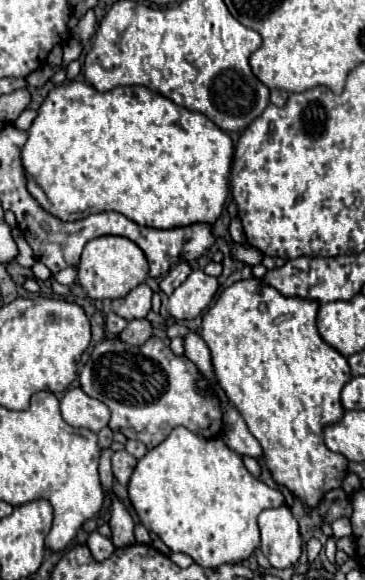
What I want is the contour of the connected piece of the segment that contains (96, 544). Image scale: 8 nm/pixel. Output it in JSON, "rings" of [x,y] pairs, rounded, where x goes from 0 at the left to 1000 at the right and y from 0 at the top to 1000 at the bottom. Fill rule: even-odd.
{"rings":[[[249,917],[244,931],[238,931],[238,941],[244,941],[244,948],[255,952],[255,962],[260,962],[260,966],[288,966],[288,962],[299,962],[299,959],[310,955],[310,948],[315,948],[310,934],[304,934],[293,924],[277,924],[271,917]]]}

